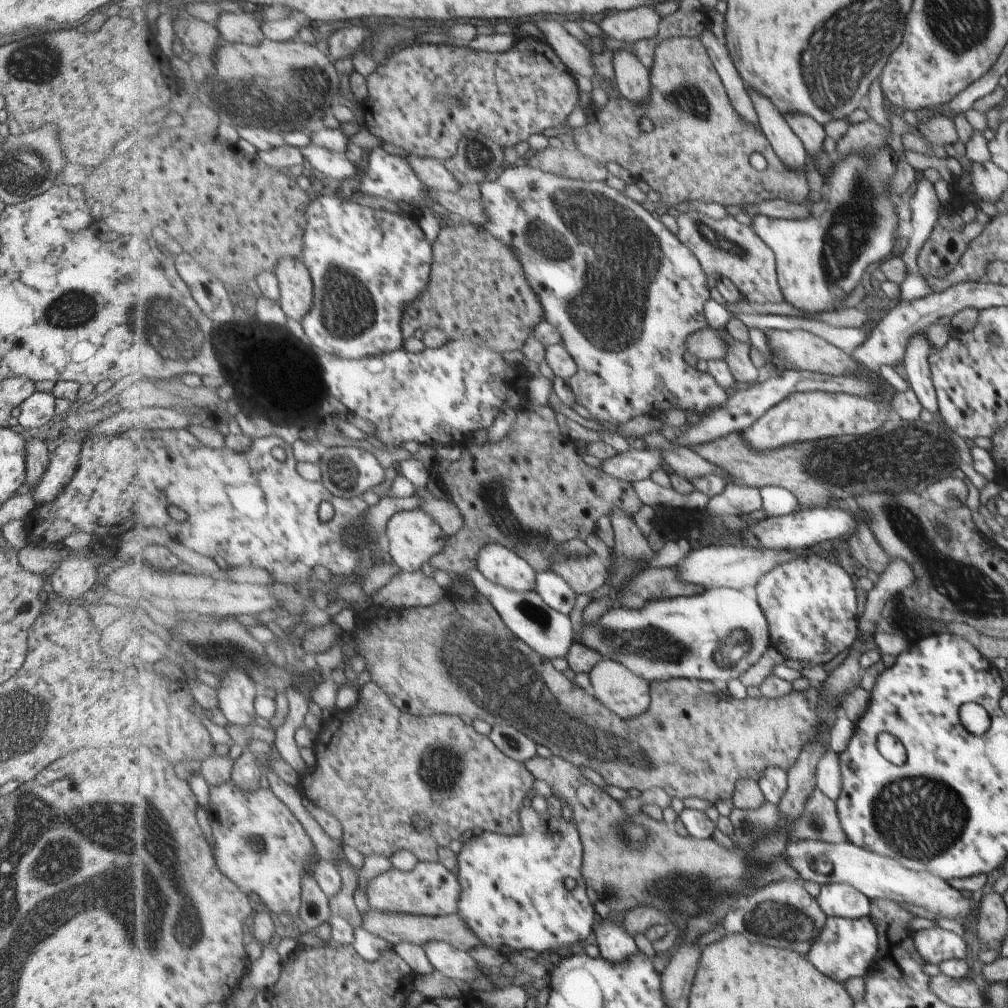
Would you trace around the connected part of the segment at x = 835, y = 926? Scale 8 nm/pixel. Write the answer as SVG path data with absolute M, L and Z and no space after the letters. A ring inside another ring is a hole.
M869 916L857 919L827 917L816 941L806 953L806 958L812 958L812 962L816 962L824 974L832 974L836 982L846 982L848 978L864 978L868 974L877 947L877 932Z

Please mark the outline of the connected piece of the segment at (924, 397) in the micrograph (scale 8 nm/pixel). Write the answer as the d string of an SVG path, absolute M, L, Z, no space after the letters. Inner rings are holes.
M926 331L917 332L908 341L902 363L907 372L907 382L917 401L935 416L939 408L929 367L931 346Z

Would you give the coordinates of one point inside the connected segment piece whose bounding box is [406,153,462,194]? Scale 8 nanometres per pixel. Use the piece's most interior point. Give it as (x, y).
(433, 172)

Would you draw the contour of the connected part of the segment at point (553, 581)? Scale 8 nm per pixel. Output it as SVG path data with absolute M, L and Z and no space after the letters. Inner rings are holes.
M546 571L537 574L538 594L552 608L563 612L564 614L572 614L578 602L578 593L576 589L562 576L554 571Z

